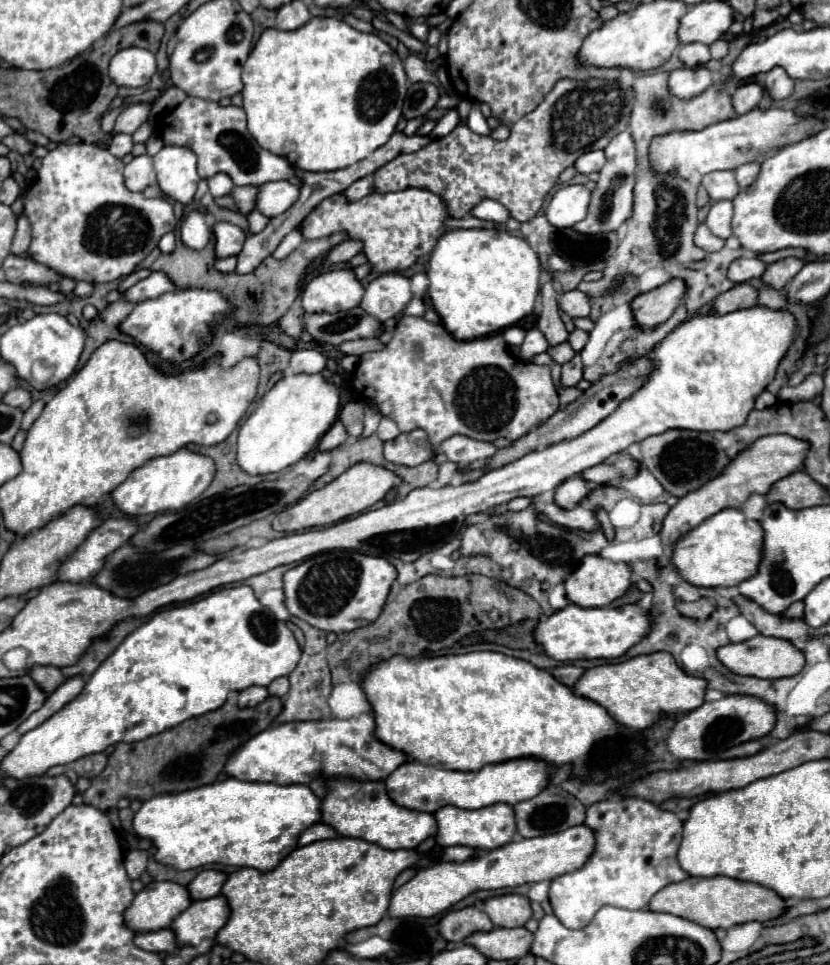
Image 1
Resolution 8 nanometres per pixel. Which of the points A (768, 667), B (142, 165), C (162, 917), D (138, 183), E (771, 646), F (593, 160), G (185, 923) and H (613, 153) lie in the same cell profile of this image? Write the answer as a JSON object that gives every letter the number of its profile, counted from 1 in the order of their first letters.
{"A":1,"B":2,"C":3,"D":2,"E":1,"F":4,"G":5,"H":6}

